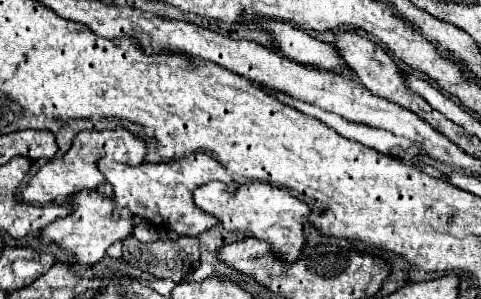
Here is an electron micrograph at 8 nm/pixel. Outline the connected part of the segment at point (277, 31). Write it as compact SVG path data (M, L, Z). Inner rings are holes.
M262 22L262 24L272 30L272 38L286 58L292 58L294 62L300 64L316 64L322 70L336 74L348 70L348 64L342 62L332 44L320 42L288 22Z

